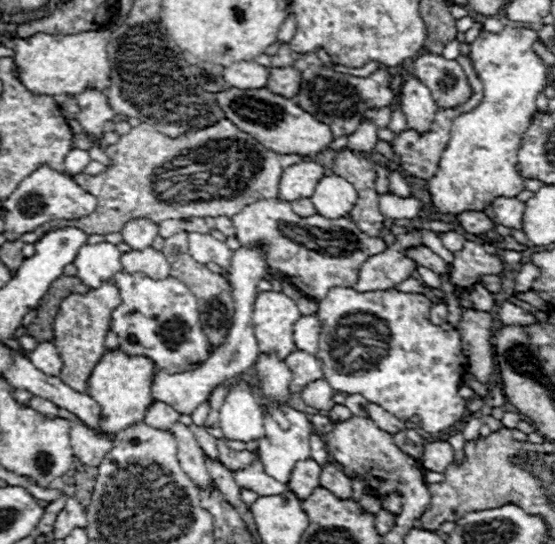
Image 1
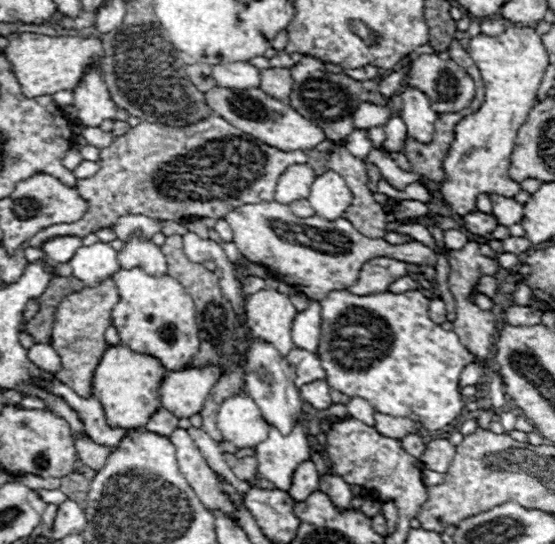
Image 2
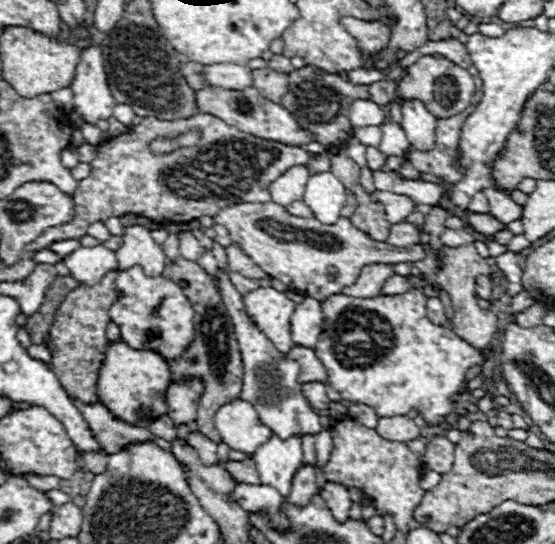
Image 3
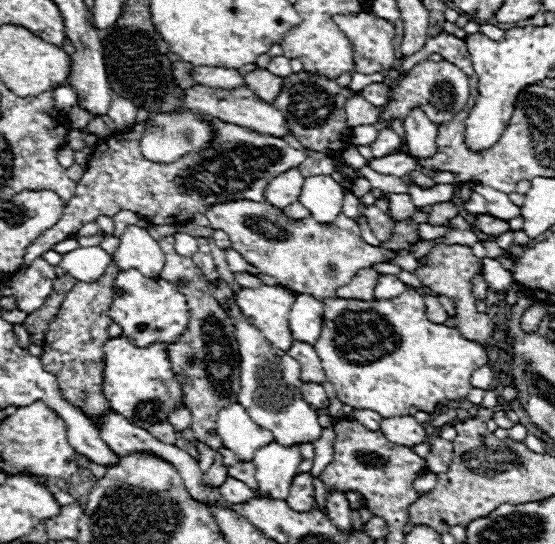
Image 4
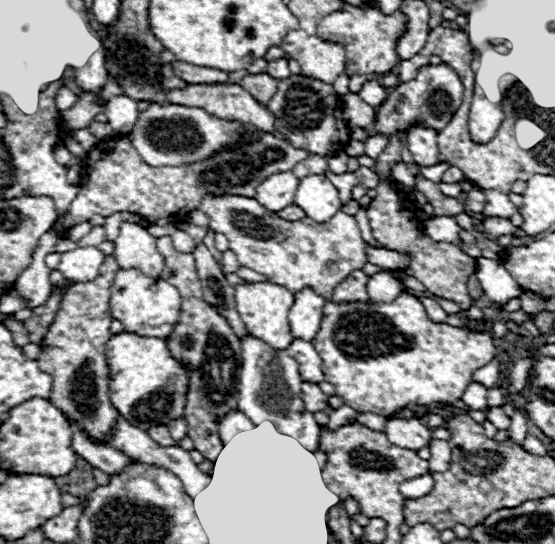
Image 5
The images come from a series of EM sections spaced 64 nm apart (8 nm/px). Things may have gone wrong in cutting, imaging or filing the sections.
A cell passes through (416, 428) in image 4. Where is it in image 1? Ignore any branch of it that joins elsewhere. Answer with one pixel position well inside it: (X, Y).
(389, 423)

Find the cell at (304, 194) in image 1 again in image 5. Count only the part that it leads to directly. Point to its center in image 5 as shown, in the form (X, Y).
(278, 192)

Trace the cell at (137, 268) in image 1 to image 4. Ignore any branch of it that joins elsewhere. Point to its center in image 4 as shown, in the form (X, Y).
(138, 249)

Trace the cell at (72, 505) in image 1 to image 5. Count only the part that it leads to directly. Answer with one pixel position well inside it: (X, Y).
(65, 528)

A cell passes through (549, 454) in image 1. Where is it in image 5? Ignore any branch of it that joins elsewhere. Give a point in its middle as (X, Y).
(485, 475)

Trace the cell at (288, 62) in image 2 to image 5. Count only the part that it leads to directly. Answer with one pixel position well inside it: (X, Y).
(279, 69)

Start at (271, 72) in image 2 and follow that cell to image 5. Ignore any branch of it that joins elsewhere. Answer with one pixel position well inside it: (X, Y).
(262, 87)

